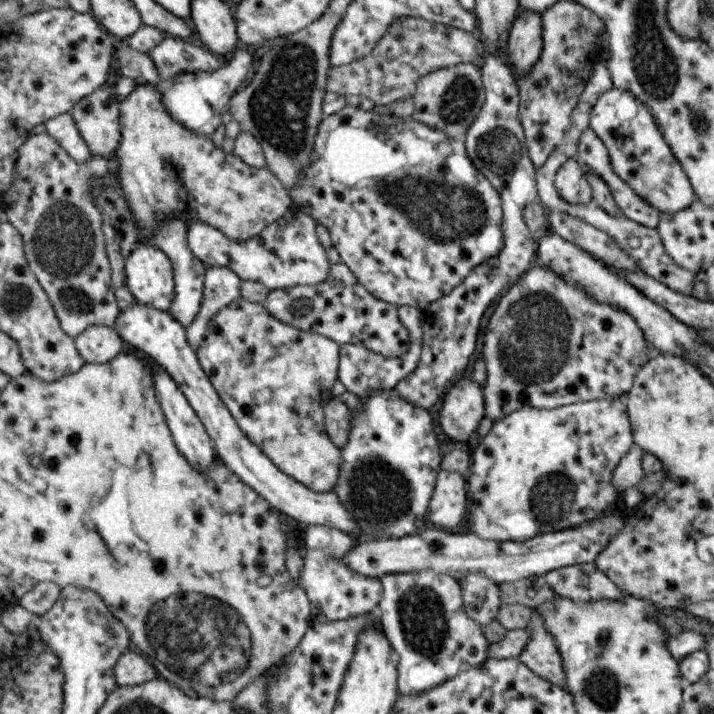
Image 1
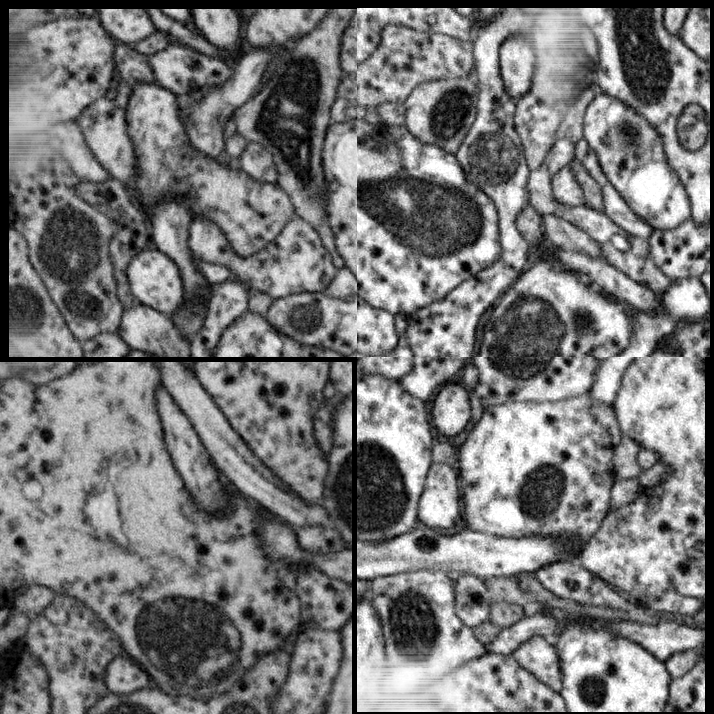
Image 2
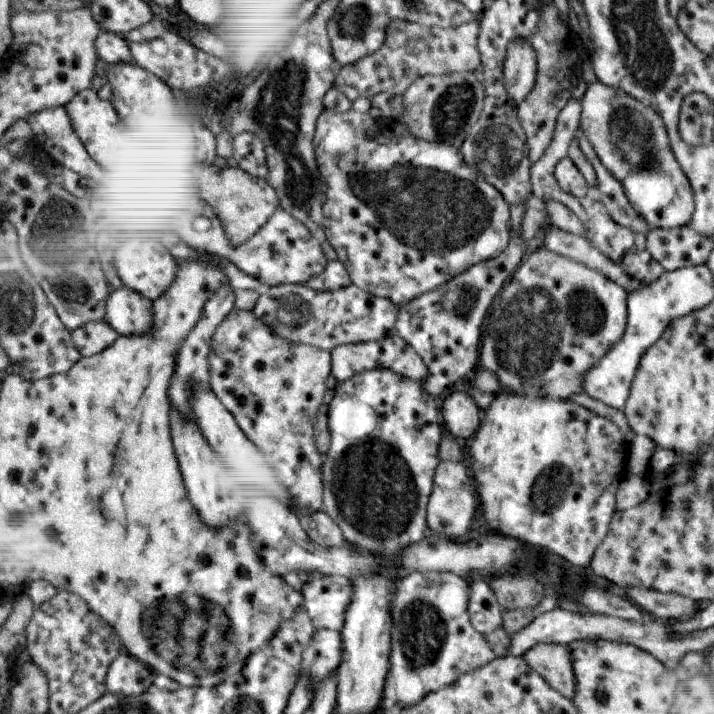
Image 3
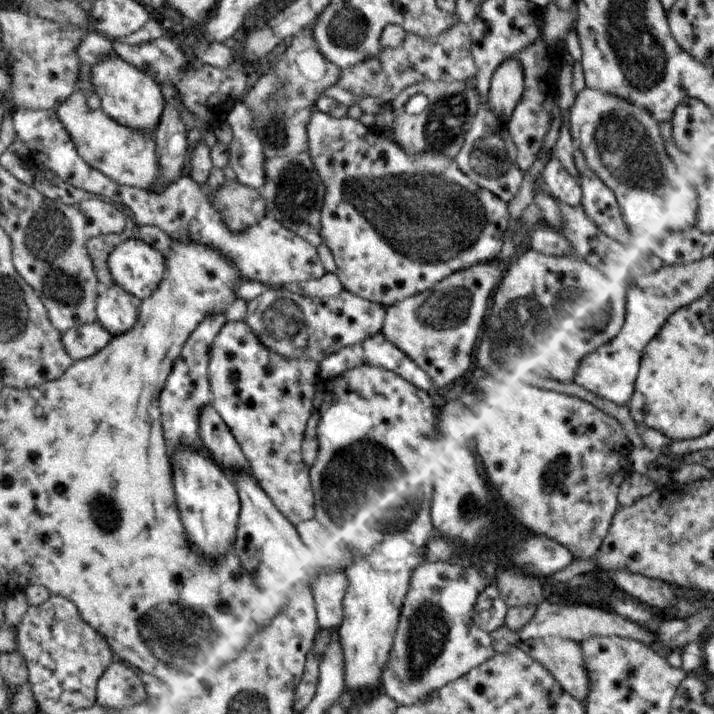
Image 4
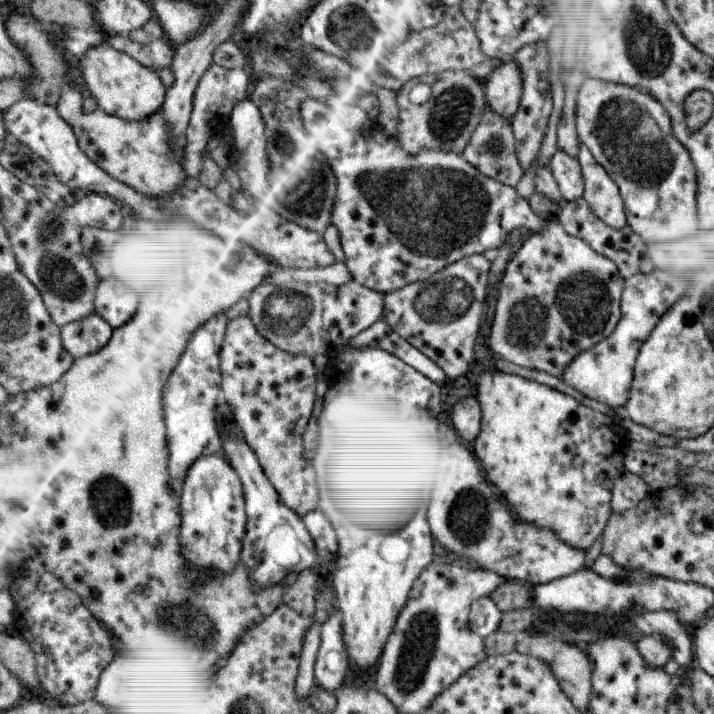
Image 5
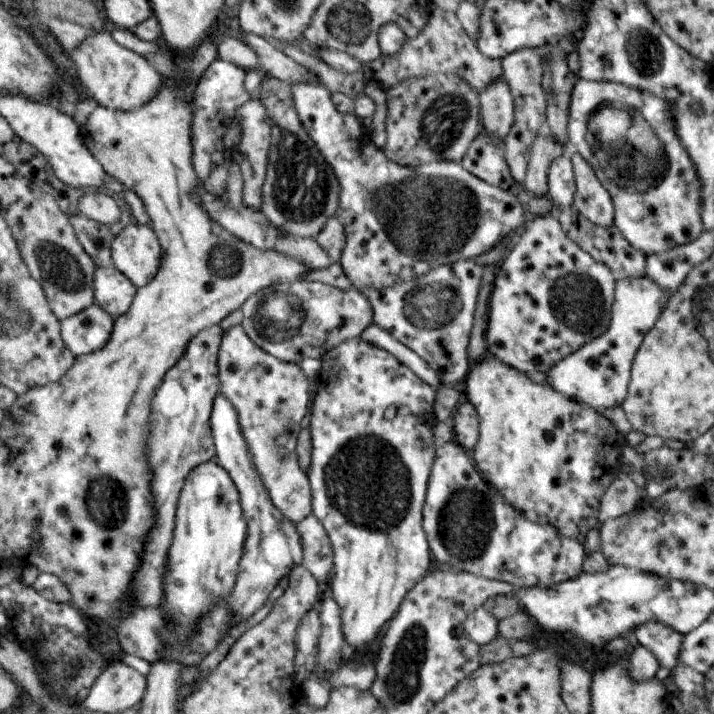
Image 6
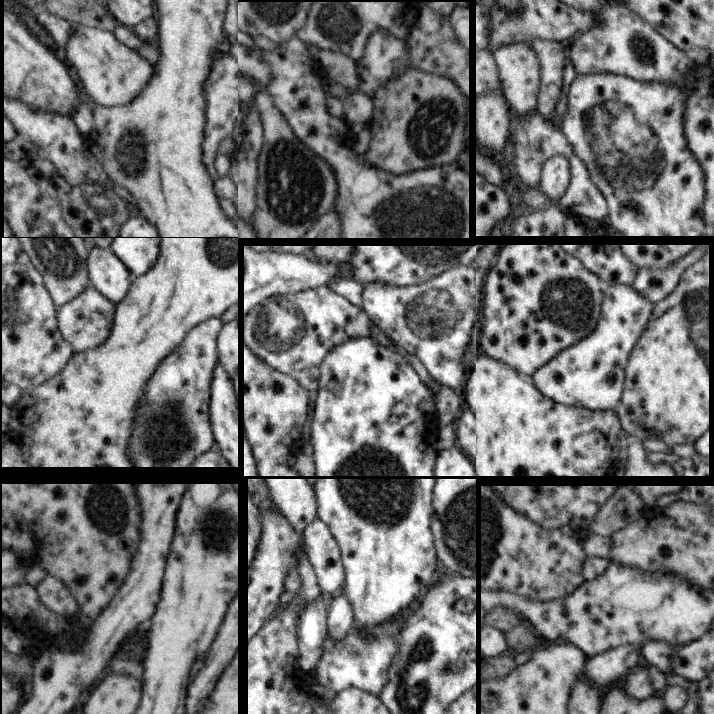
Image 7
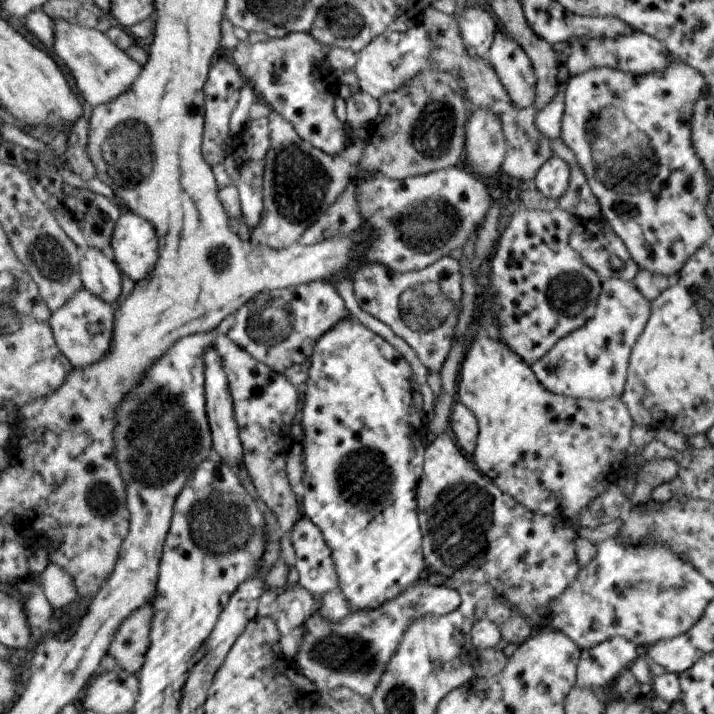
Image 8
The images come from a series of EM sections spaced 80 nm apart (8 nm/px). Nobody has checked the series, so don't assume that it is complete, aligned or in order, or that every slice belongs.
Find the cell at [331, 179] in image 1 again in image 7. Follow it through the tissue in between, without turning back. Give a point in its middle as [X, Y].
[394, 226]

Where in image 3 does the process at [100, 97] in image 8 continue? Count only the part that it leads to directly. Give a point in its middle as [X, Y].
[148, 106]

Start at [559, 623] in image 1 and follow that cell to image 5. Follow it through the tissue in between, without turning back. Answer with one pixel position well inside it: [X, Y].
[628, 702]

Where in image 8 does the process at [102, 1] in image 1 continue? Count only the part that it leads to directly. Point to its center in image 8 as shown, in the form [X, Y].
[130, 4]

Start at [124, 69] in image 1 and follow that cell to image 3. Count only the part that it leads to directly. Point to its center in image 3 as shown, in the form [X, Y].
[113, 49]

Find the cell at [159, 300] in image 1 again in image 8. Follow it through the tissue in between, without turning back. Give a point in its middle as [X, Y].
[135, 249]

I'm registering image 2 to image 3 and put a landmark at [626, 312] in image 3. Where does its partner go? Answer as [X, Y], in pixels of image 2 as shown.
[621, 320]

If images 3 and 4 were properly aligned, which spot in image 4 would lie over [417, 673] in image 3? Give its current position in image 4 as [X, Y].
[422, 667]

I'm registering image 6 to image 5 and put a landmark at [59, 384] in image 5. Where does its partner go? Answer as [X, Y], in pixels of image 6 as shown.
[62, 380]

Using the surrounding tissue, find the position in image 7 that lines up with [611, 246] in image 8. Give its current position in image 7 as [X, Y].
[606, 252]

